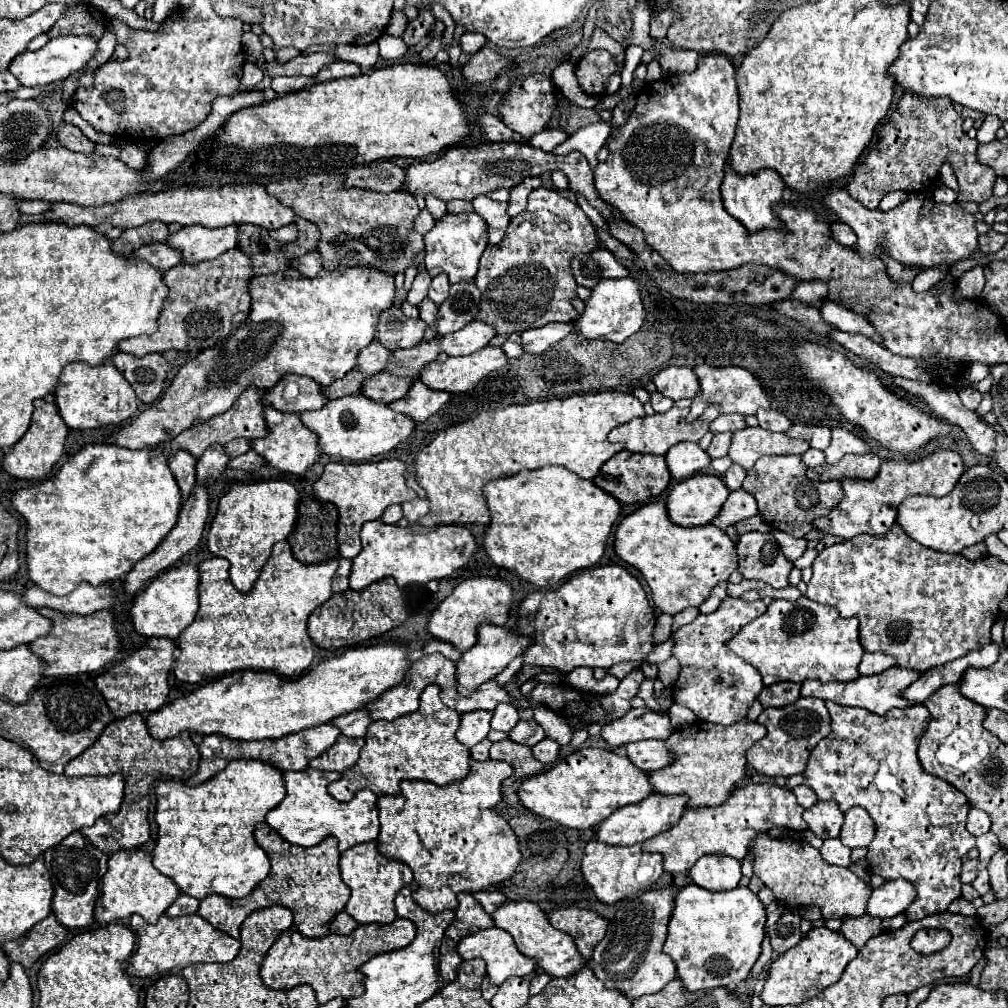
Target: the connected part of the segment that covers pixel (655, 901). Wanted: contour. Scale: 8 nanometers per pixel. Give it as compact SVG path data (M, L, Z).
M673 886L639 892L619 902L615 918L607 926L605 938L595 946L593 952L595 962L593 972L607 988L617 988L629 1000L635 1000L643 994L655 994L663 990L677 976L675 962L671 962L671 958L667 958L667 954L661 952L673 906L675 906Z

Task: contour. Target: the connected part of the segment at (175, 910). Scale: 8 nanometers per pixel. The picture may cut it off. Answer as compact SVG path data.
M181 894L177 898L177 902L173 902L169 908L167 908L167 916L187 916L187 914L193 914L197 912L197 906L199 906L199 900L191 898L189 894Z

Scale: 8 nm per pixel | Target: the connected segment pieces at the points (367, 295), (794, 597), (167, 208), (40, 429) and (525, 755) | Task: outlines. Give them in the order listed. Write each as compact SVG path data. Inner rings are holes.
M355 266L351 270L345 270L343 274L335 270L321 270L315 278L307 278L295 268L287 268L285 272L255 276L251 280L249 294L251 312L247 322L241 328L233 330L233 334L229 334L221 344L199 352L193 360L181 366L161 400L157 400L149 410L135 416L131 424L111 434L115 444L129 450L141 450L151 444L169 442L183 430L191 428L197 420L207 420L211 416L227 412L241 396L241 392L249 386L249 382L259 390L269 390L285 374L299 374L313 378L321 386L329 386L331 382L343 378L357 364L359 352L375 340L379 314L393 306L395 284L393 276L383 274L383 270L371 270L371 266Z
M771 586L765 588L765 596L769 596L772 599L785 599L791 602L795 602L801 598L801 592L795 588L795 586L789 586L789 588L783 588L783 590L775 590Z
M227 184L221 188L173 188L173 190L163 190L157 194L143 194L135 198L127 198L117 204L109 206L75 206L67 202L55 202L53 204L53 214L45 216L45 220L55 220L63 222L67 226L77 226L77 224L87 224L87 226L99 226L99 224L111 224L111 226L121 226L121 228L135 228L145 222L177 222L181 226L193 226L201 224L207 228L217 228L217 226L229 226L229 224L255 224L267 230L277 230L281 226L287 226L293 222L297 216L295 210L289 206L283 206L275 196L267 194L265 186L261 184Z
M35 400L33 406L35 406L35 410L33 410L31 426L25 432L25 436L13 446L13 450L5 456L3 468L5 468L5 472L9 472L15 478L43 480L51 472L53 464L63 454L63 446L65 446L65 438L67 438L67 426L65 426L63 418L59 416L53 400Z
M509 738L503 740L503 742L495 742L491 746L491 758L493 760L503 760L503 762L513 766L515 774L511 776L511 782L533 776L533 774L539 774L539 772L545 770L545 766L539 760L533 758L531 748L527 748L523 744L515 744Z

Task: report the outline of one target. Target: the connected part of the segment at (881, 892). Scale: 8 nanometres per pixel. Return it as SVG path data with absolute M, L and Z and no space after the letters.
M897 878L873 890L867 914L877 918L891 918L903 914L913 900L915 900L915 886L911 886L911 882L907 880Z

